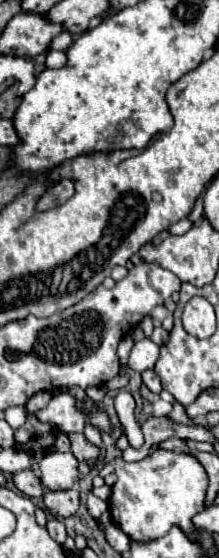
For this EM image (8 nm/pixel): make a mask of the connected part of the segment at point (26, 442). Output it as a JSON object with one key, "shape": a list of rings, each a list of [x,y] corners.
{"shape":[[[28,413],[26,423],[16,431],[16,447],[32,453],[36,459],[42,459],[46,453],[54,451],[56,435],[52,435],[52,425],[42,425],[40,421],[34,421],[34,415]]]}

